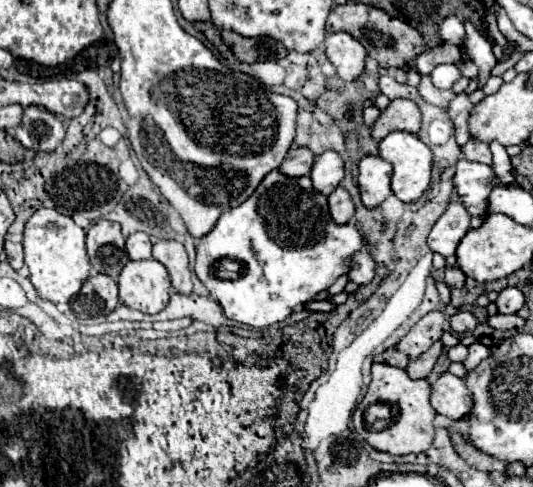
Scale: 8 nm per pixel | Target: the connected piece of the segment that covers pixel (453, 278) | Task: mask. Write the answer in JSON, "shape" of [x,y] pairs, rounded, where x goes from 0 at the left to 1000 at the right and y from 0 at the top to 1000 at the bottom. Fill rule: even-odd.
{"shape":[[[859,546],[837,550],[837,571],[833,571],[833,579],[837,579],[844,591],[867,591],[871,579],[874,579],[874,567],[871,567],[871,559],[867,559]]]}

